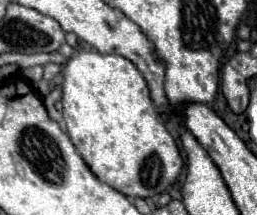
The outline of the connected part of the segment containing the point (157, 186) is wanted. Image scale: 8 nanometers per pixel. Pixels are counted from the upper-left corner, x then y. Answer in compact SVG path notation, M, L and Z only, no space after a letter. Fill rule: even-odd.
M77 49L63 69L63 119L67 135L93 175L127 197L157 197L181 173L183 159L161 123L139 69L125 57Z

